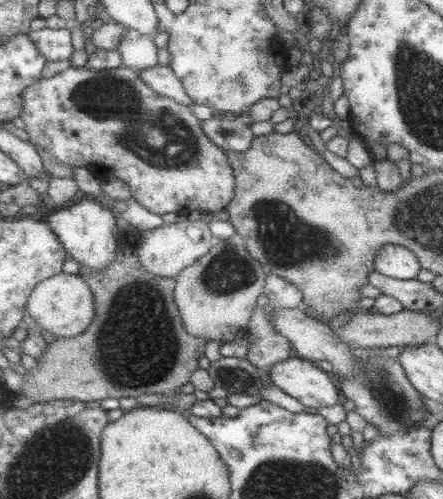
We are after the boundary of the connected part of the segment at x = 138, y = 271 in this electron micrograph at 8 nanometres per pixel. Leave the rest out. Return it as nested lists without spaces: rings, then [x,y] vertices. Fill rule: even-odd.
[[[141,236],[119,240],[119,255],[114,262],[114,269],[108,268],[102,273],[96,273],[90,268],[80,268],[80,275],[95,293],[96,318],[83,335],[74,338],[58,337],[50,343],[49,350],[37,359],[37,367],[22,377],[23,385],[17,395],[23,394],[38,403],[66,399],[92,402],[125,396],[137,399],[141,394],[177,392],[191,381],[192,373],[203,364],[200,358],[205,358],[209,343],[202,337],[190,335],[187,329],[184,330],[183,316],[175,301],[177,281],[148,272],[138,255],[141,240]]]

